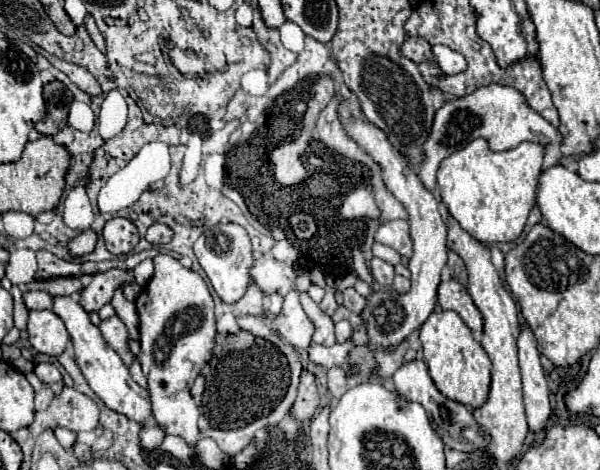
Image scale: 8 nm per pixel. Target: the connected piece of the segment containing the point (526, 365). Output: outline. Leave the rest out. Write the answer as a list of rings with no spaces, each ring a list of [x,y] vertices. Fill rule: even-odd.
[[[522,327],[518,339],[518,357],[520,357],[520,373],[524,387],[524,407],[530,431],[542,431],[546,421],[550,419],[550,389],[546,385],[544,369],[540,365],[540,353],[536,347],[536,339],[530,327]]]

